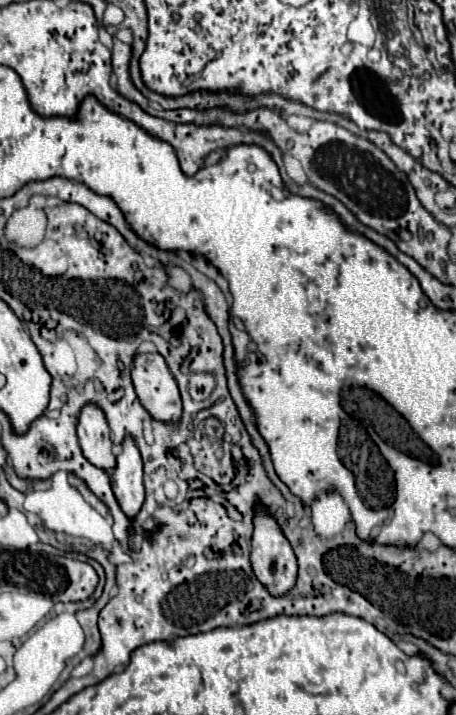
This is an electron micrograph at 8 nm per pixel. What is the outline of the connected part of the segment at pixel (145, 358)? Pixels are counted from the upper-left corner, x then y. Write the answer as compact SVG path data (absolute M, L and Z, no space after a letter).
M138 353L132 365L136 395L158 421L178 421L182 401L178 385L160 353Z

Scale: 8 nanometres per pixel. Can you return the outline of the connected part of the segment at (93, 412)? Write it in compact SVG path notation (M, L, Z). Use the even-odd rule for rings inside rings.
M86 403L80 411L78 441L84 457L92 465L100 469L112 469L116 465L116 457L112 455L110 427L108 427L106 415L94 403Z

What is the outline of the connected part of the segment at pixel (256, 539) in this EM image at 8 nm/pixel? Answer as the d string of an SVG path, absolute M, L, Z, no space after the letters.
M258 503L254 505L254 537L252 537L252 553L250 553L250 561L252 561L252 569L256 573L256 577L260 579L260 583L266 585L266 589L272 595L284 595L288 593L294 583L296 583L296 575L298 575L298 565L296 565L296 555L292 551L292 545L288 543L282 527L278 525L278 521L266 511L266 505Z

